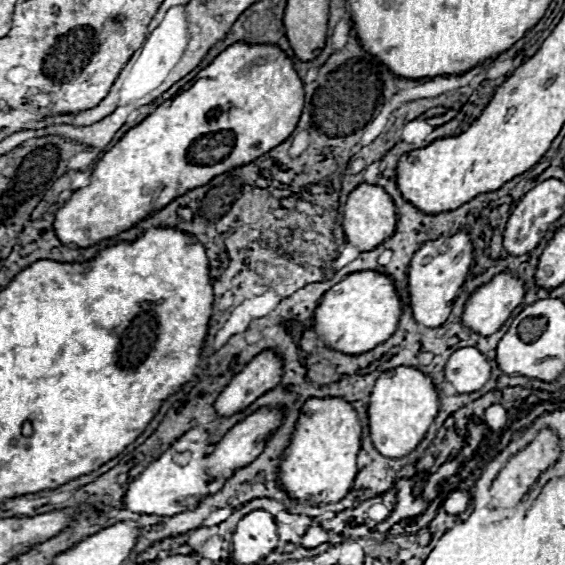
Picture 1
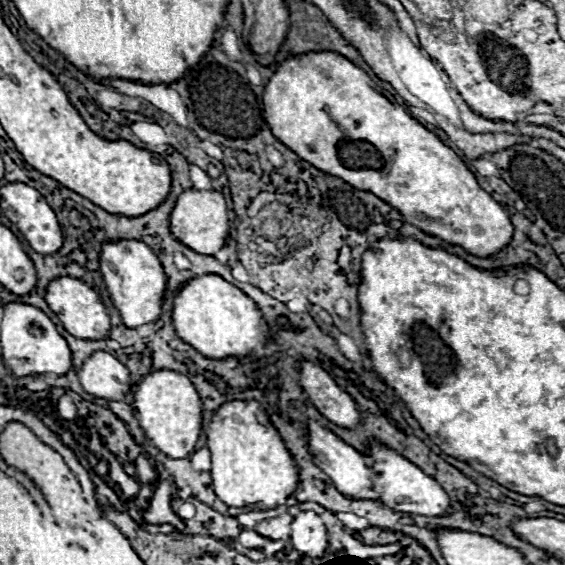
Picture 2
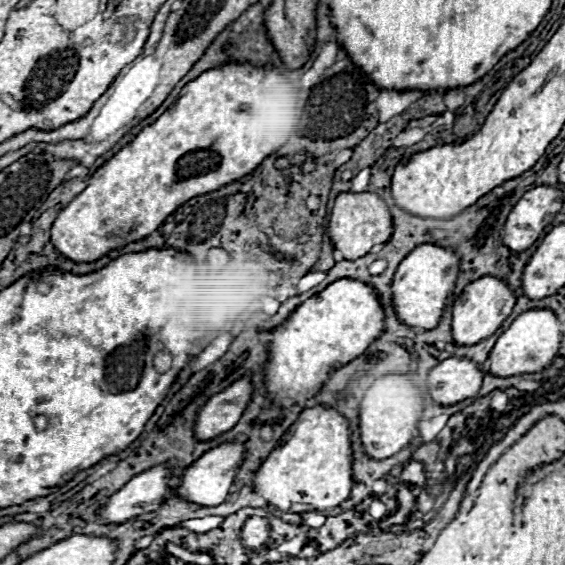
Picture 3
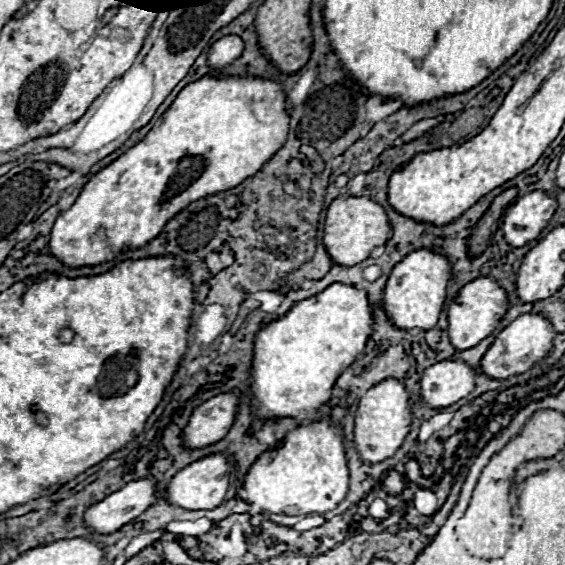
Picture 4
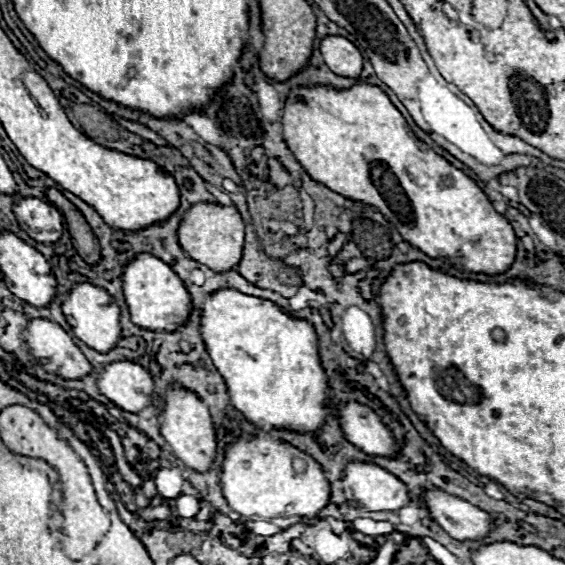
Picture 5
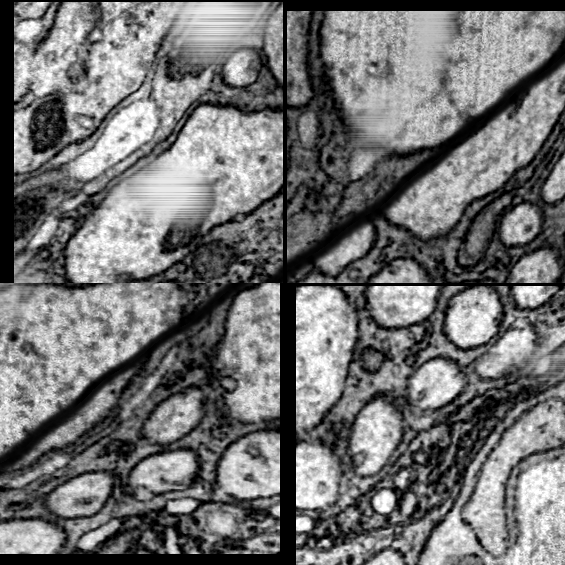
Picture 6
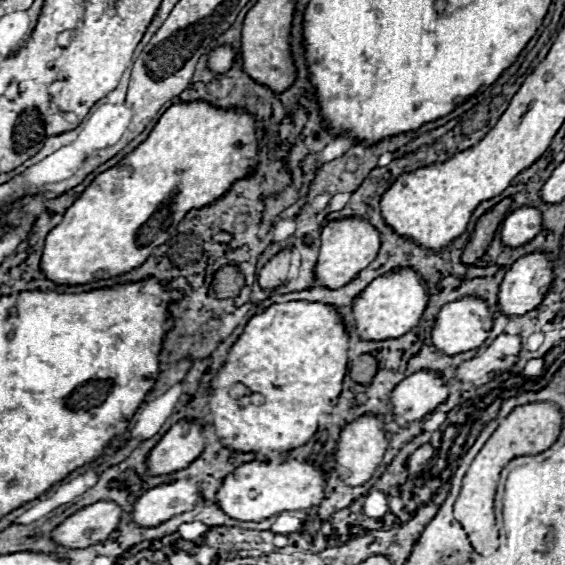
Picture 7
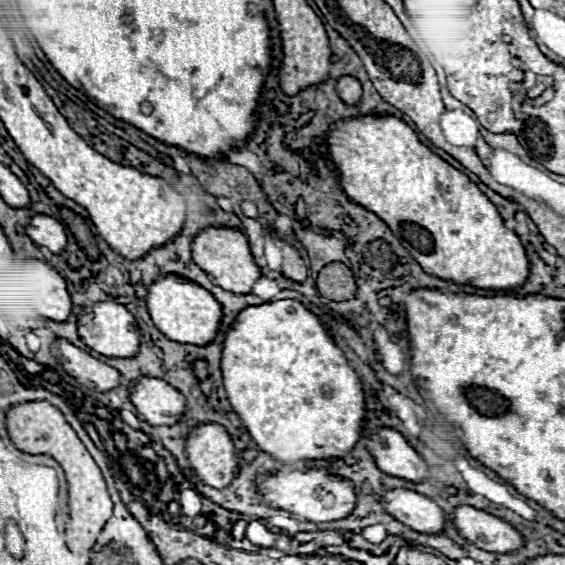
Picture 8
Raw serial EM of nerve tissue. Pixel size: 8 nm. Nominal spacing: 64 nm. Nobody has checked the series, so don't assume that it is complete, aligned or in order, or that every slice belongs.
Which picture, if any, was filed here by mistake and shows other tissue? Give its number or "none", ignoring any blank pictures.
none

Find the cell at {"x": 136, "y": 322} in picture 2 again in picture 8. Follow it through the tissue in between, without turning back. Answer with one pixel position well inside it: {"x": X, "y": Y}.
{"x": 181, "y": 311}

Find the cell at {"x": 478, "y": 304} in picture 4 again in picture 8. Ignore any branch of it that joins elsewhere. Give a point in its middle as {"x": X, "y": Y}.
{"x": 107, "y": 328}

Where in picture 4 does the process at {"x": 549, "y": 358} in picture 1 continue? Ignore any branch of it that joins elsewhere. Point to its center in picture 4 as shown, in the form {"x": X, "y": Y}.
{"x": 529, "y": 340}

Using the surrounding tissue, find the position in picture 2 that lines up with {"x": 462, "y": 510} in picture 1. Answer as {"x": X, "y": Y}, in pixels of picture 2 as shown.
{"x": 102, "y": 510}

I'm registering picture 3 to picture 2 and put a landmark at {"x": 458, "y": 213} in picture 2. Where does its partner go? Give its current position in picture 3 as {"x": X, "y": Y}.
{"x": 106, "y": 213}

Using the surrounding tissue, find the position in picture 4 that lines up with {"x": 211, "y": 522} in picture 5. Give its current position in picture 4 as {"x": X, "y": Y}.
{"x": 353, "y": 522}

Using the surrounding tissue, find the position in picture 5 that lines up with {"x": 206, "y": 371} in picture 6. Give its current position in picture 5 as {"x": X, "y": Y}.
{"x": 346, "y": 393}

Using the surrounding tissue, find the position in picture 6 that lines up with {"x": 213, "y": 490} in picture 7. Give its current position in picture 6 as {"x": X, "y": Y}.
{"x": 202, "y": 469}

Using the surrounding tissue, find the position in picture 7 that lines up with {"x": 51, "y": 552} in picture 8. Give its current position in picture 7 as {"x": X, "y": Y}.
{"x": 513, "y": 552}

